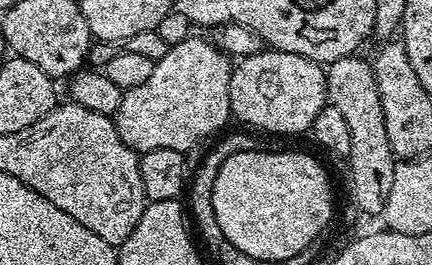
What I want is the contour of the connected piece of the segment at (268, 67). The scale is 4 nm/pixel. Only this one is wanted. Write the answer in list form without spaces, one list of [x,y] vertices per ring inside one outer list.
[[[263,49],[237,60],[230,72],[230,113],[235,120],[259,132],[298,135],[309,132],[316,113],[327,106],[326,72],[323,64],[313,63],[296,53]]]

